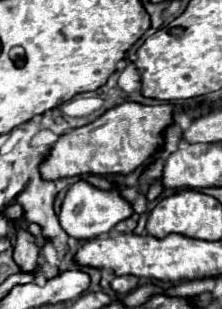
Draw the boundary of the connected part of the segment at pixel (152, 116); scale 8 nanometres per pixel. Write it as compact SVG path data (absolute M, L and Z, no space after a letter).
M126 101L122 105L108 109L94 123L88 123L80 129L72 129L64 133L52 145L48 159L40 165L40 173L44 179L74 177L74 175L84 175L84 173L128 175L164 147L164 131L172 123L174 123L174 105L170 103L148 107L148 105Z

